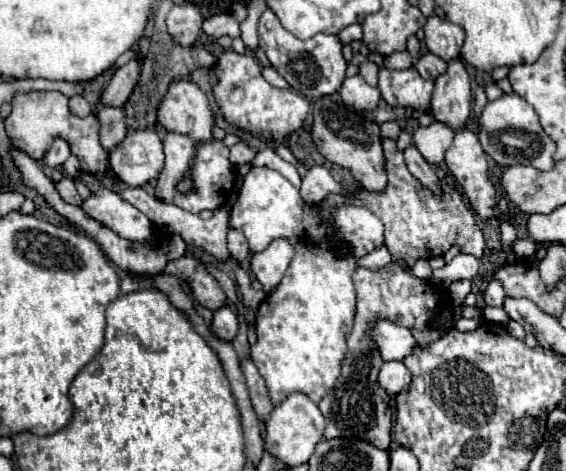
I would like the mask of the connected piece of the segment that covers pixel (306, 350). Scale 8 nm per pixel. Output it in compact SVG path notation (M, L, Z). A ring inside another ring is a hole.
M253 167L245 175L237 203L233 205L229 215L229 225L245 233L251 252L254 253L265 250L275 239L287 239L293 243L295 257L289 265L289 273L277 285L277 289L269 293L267 299L259 305L255 321L257 343L251 347L251 359L265 379L271 401L275 401L275 405L285 401L287 395L295 391L301 391L315 403L319 403L341 375L341 363L347 353L347 335L353 329L357 303L353 281L353 273L359 267L357 259L385 245L383 223L367 207L337 205L331 209L319 209L317 203L305 201L299 189L289 183L279 171L269 167ZM343 245L347 247L347 253L339 251Z

